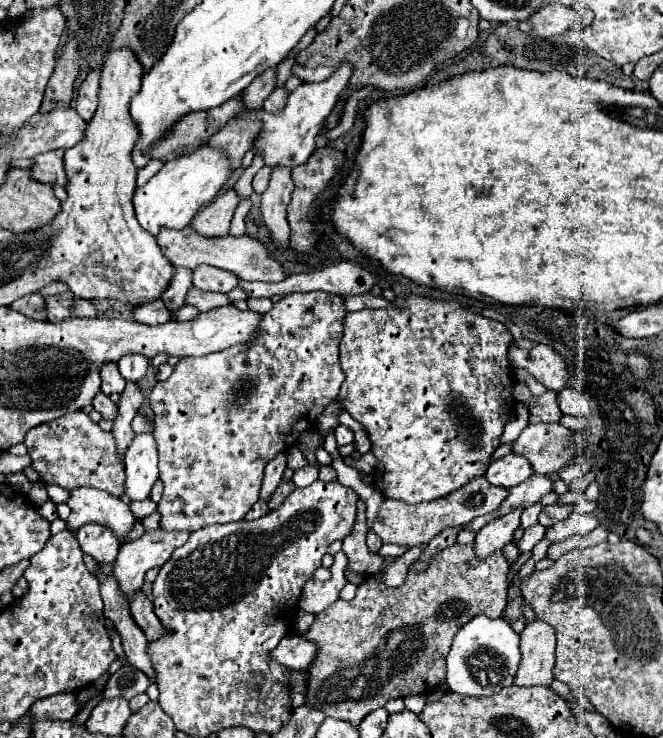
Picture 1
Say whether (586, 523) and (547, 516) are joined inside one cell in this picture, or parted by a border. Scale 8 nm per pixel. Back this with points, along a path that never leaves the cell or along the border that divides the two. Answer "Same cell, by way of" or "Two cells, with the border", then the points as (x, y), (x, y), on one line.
Two cells, with the border (546, 528), (551, 527), (551, 525), (554, 525), (556, 522), (566, 519), (570, 514), (573, 514), (574, 512)

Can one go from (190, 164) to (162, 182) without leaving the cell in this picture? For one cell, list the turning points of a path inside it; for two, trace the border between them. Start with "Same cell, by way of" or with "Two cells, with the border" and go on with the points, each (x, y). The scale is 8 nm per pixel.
Same cell, by way of (176, 172)

